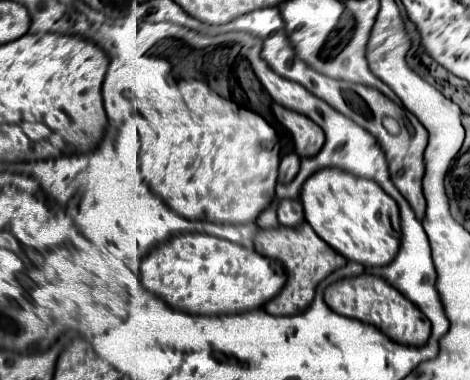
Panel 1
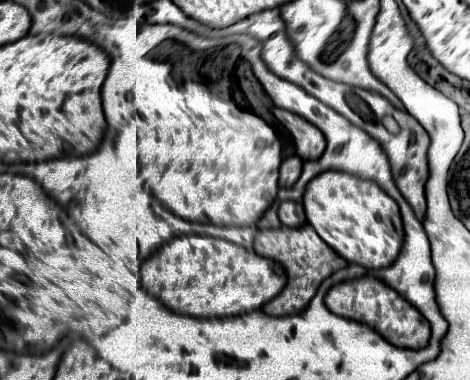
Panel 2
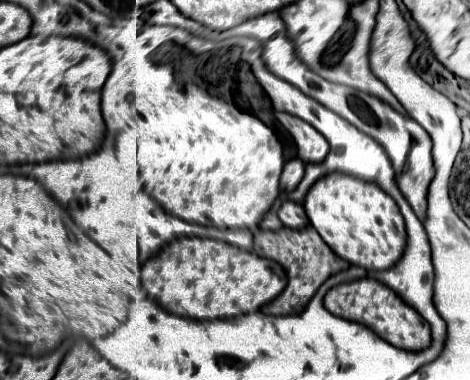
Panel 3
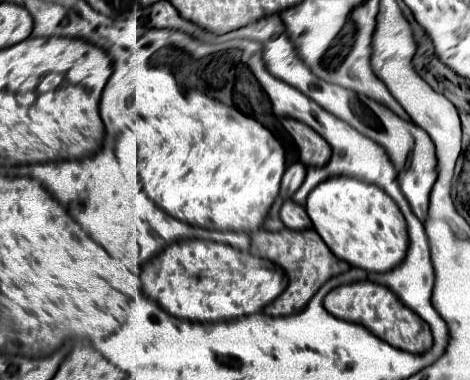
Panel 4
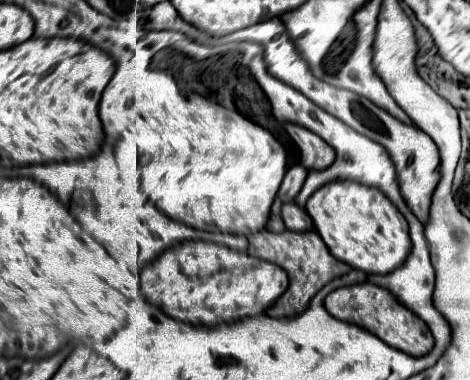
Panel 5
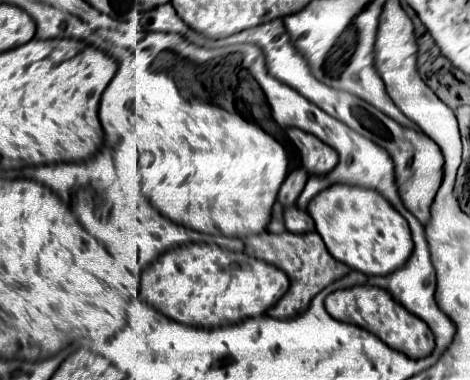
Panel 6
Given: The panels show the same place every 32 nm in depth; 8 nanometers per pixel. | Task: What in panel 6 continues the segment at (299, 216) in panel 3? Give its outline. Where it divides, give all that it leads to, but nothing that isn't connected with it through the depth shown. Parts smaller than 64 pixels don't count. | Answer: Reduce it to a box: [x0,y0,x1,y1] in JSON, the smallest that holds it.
[284,208,314,234]

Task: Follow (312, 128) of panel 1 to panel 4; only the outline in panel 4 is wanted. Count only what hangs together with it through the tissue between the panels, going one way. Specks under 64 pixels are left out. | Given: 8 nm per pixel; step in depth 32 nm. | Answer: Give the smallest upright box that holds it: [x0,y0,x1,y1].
[280,118,332,168]

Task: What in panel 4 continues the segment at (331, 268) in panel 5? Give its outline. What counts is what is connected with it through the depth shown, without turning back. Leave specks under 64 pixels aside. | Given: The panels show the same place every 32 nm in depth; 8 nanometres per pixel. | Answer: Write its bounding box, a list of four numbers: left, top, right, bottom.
[250,228,350,316]

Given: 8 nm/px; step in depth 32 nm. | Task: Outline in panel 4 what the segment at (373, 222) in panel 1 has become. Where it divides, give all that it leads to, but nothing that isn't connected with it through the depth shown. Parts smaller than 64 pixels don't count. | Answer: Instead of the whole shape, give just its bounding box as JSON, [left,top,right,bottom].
[306,178,408,272]

